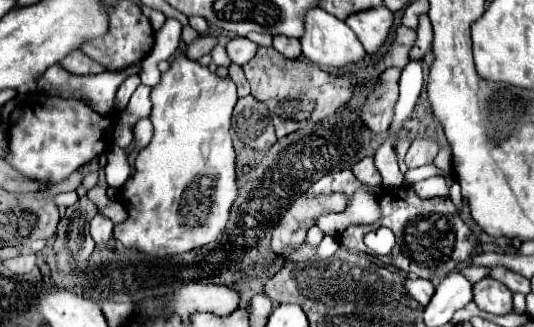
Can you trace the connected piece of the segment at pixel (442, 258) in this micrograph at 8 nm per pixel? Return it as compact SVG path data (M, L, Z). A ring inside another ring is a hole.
M341 170L335 174L323 176L319 182L315 182L307 189L307 196L343 192L347 196L347 204L349 204L353 194L361 188L377 198L379 208L381 208L381 218L369 226L359 226L359 224L349 226L339 236L341 246L345 246L349 250L357 250L357 252L367 252L367 246L363 244L363 236L377 226L387 226L389 230L393 230L397 242L395 242L395 248L387 256L381 256L381 262L391 264L407 274L429 278L429 280L445 278L449 272L457 270L459 264L469 262L471 256L475 254L477 234L473 232L473 228L467 222L463 222L459 218L459 214L455 214L457 208L453 206L453 202L449 198L423 200L415 194L415 190L411 186L401 186L401 188L391 188L391 190L389 188L383 190L383 186L365 186L365 184L359 184L359 180L351 174L351 170Z

